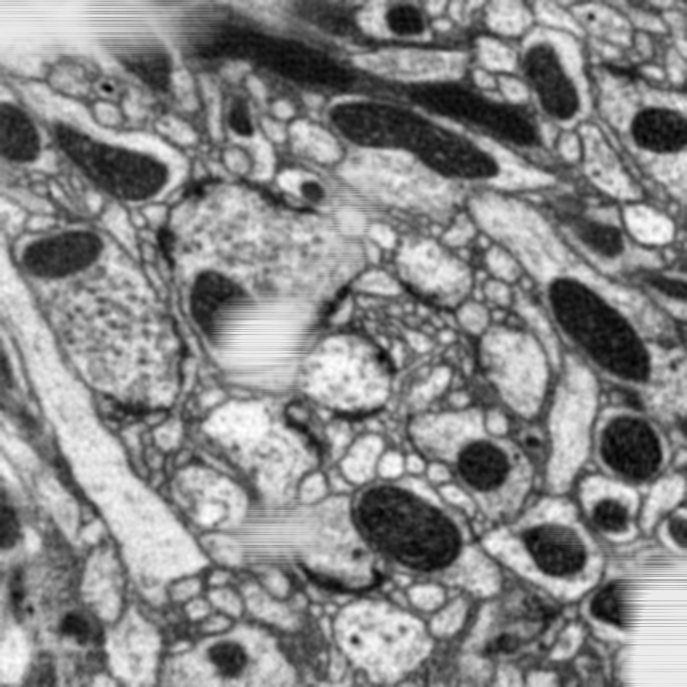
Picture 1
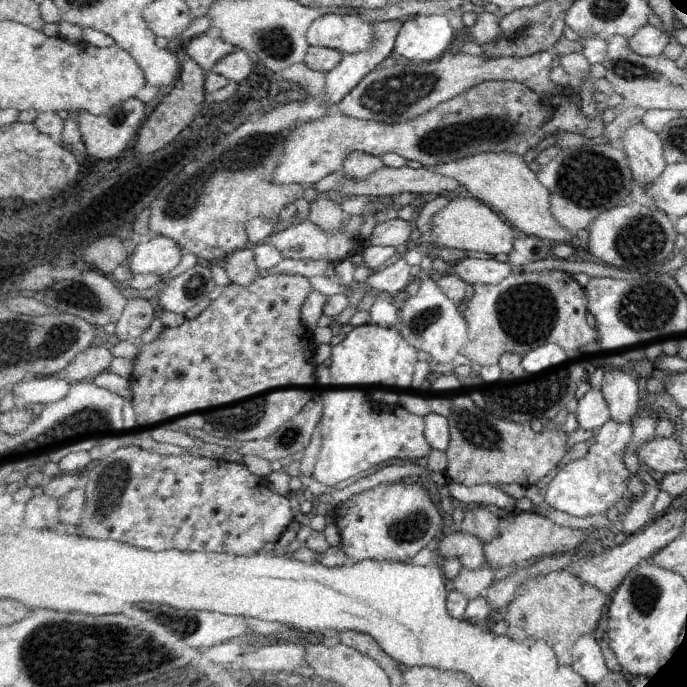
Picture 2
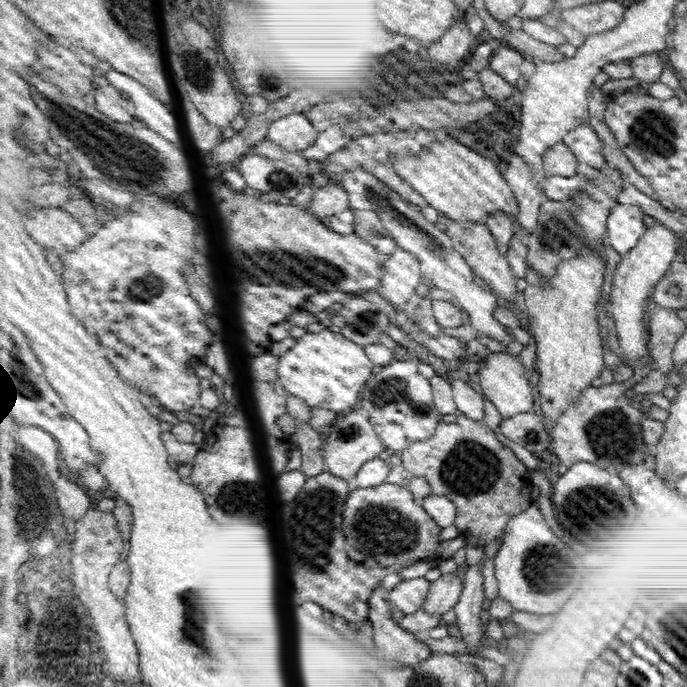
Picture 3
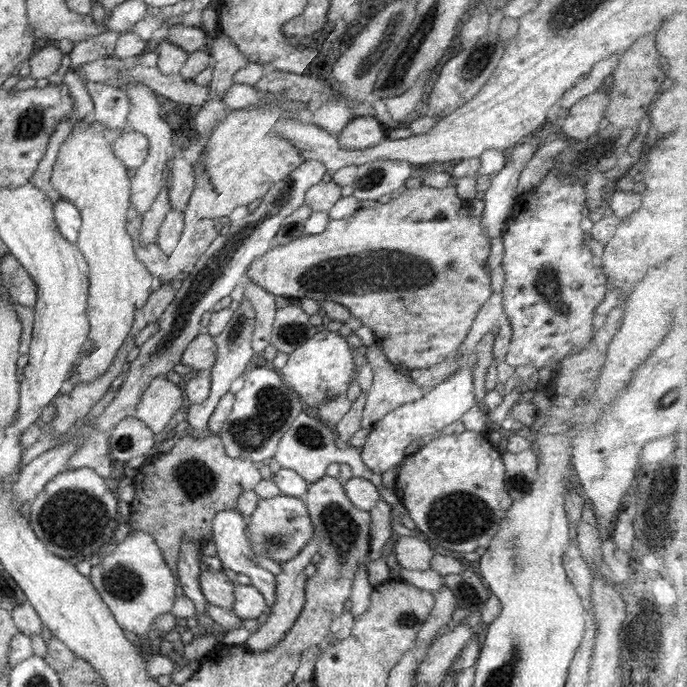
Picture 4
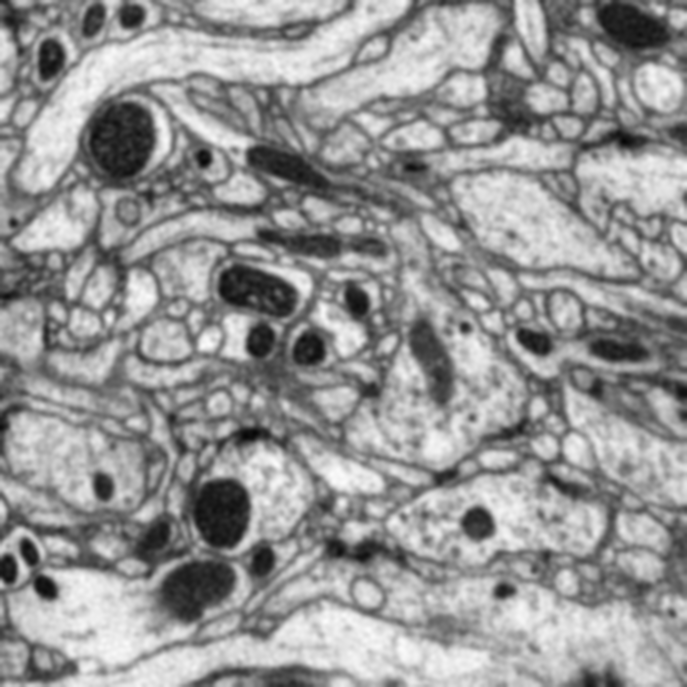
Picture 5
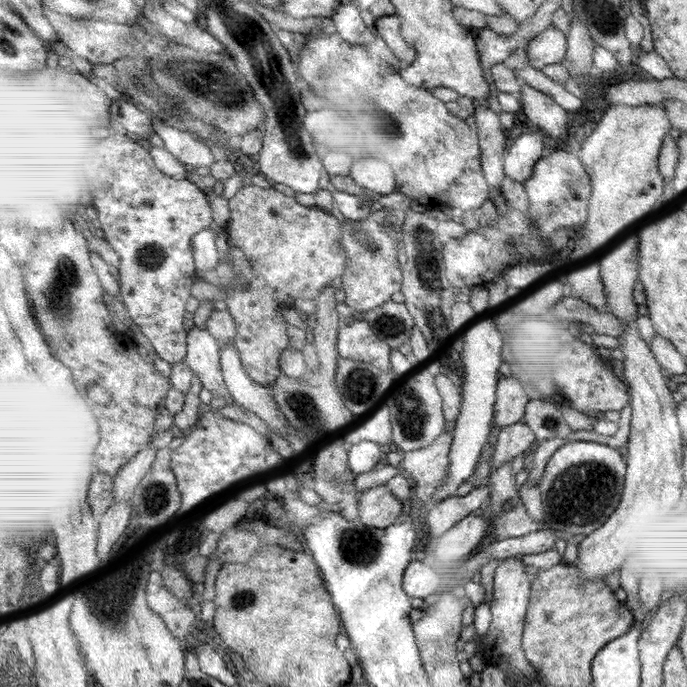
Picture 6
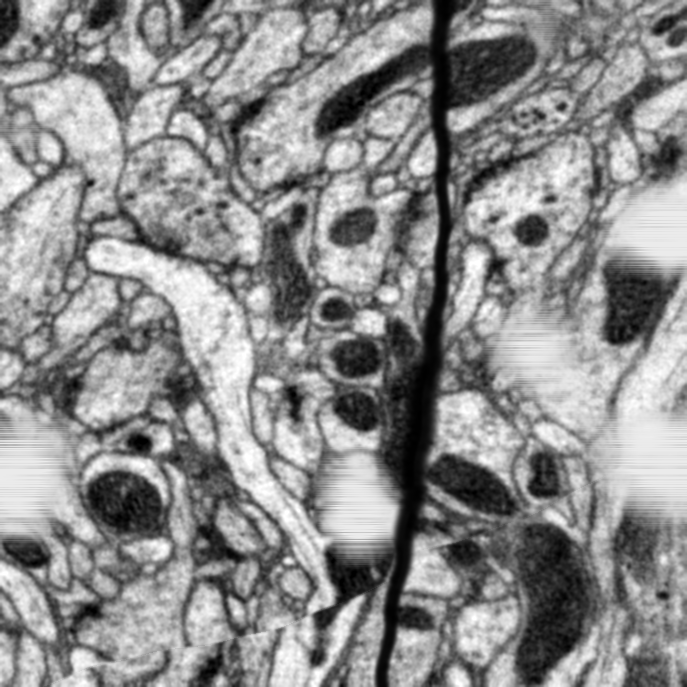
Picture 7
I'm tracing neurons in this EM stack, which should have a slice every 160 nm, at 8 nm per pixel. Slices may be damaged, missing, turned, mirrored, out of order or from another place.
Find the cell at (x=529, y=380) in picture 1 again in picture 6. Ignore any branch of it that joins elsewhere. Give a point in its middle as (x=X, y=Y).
(x=513, y=401)

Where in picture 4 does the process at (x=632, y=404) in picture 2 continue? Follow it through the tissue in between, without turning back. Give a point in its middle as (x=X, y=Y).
(x=216, y=588)

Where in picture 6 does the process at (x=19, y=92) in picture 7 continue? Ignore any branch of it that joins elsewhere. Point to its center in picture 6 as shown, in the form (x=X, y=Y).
(x=623, y=157)

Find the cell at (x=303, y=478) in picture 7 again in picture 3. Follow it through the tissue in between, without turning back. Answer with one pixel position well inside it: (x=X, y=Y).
(x=465, y=462)

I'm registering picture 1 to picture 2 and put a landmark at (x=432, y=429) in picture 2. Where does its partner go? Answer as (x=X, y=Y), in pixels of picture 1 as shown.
(x=312, y=479)

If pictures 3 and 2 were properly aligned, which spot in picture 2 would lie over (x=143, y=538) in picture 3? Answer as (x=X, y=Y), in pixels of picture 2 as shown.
(x=375, y=631)

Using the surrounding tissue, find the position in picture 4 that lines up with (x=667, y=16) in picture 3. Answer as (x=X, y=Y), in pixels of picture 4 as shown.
(x=24, y=3)

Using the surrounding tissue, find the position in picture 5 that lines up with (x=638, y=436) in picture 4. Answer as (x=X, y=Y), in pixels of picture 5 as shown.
(x=340, y=659)

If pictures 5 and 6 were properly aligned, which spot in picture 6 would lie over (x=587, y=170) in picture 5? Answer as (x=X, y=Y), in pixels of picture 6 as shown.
(x=457, y=73)

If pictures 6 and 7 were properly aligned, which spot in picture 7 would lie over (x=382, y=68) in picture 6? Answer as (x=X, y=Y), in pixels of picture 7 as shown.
(x=337, y=56)

